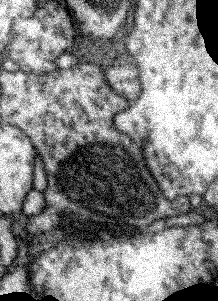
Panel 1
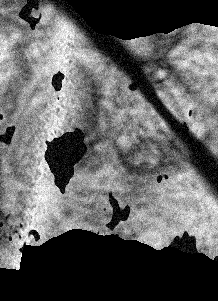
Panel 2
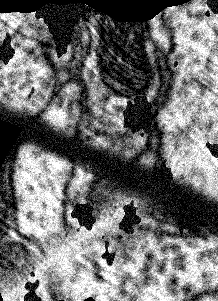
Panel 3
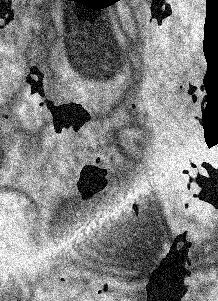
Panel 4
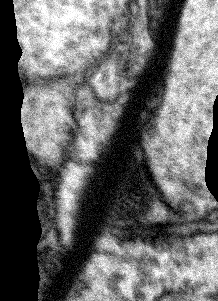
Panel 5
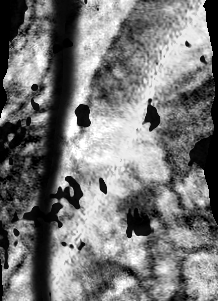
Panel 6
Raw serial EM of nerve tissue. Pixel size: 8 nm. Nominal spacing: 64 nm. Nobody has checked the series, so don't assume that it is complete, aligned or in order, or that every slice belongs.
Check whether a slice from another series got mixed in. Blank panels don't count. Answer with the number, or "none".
6

